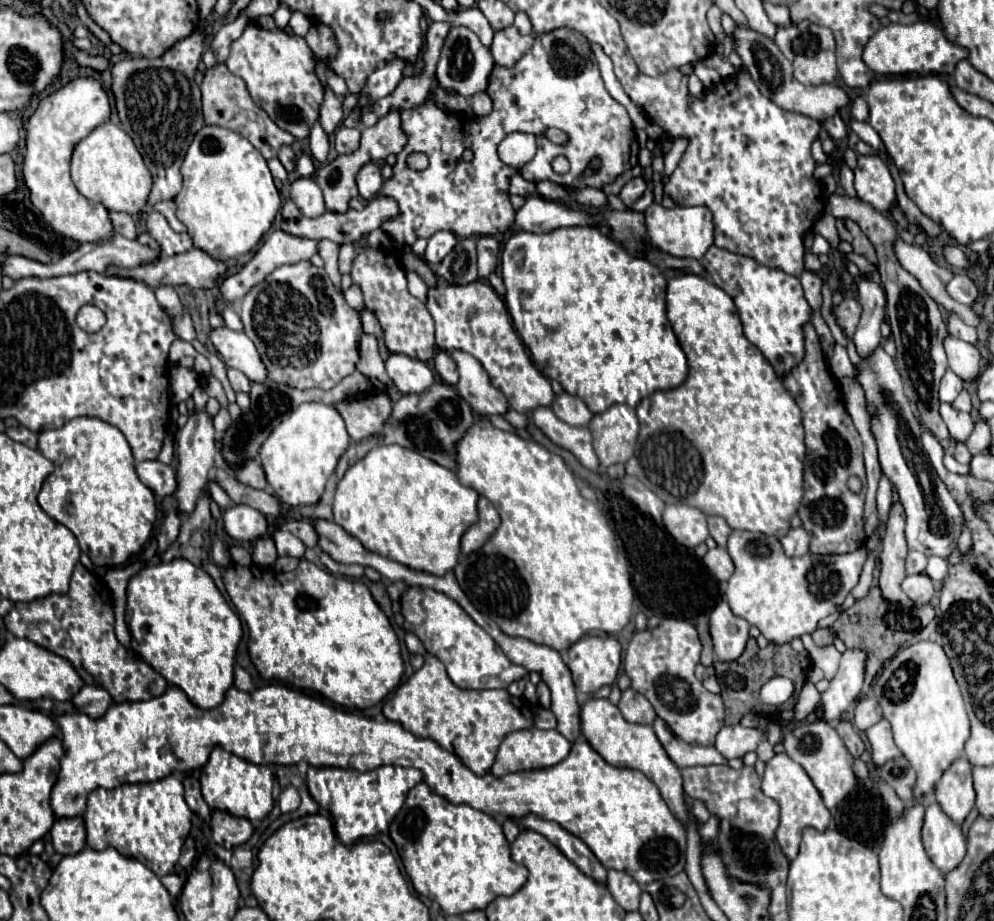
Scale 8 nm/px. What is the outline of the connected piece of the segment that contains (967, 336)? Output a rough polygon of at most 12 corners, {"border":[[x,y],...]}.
{"border":[[947,313],[947,329],[953,337],[977,341],[975,327]]}

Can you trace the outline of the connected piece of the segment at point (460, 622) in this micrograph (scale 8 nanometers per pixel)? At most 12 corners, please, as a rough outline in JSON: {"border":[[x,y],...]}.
{"border":[[409,587],[405,629],[461,689],[527,679],[451,597]]}

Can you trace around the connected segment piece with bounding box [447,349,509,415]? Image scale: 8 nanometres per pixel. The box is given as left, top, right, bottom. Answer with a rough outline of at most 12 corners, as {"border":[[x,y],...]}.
{"border":[[447,355],[459,369],[457,391],[479,415],[509,411],[475,357]]}

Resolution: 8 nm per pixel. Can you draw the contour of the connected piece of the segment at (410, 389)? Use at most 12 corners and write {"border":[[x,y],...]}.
{"border":[[393,353],[387,375],[401,393],[421,393],[435,381],[427,363]]}

